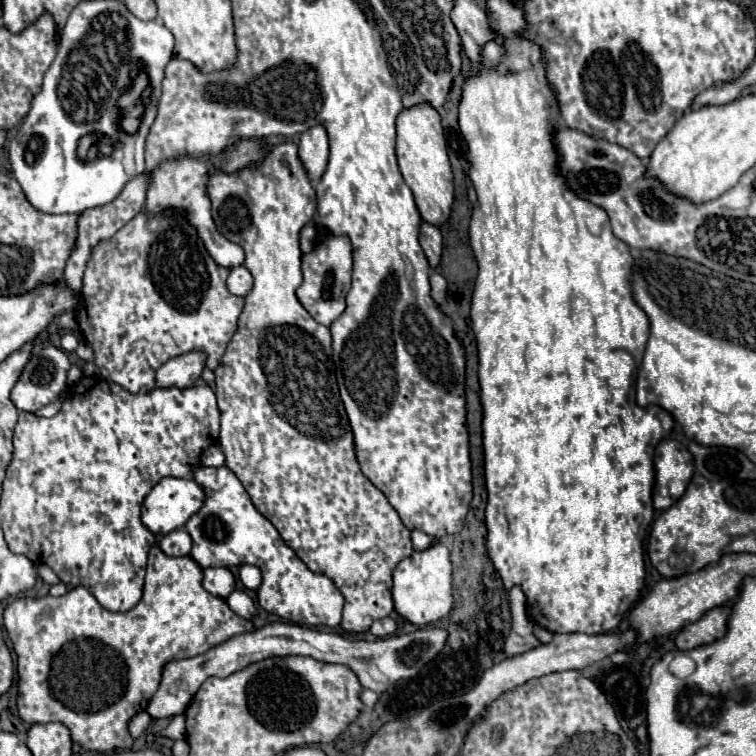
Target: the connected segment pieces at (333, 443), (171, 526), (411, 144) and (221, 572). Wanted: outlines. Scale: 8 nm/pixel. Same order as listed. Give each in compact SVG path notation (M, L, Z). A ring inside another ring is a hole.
M280 143L274 145L270 155L262 161L262 165L258 169L246 169L246 171L236 171L236 173L220 173L214 171L210 175L208 181L208 195L212 199L212 219L218 227L218 231L232 243L240 245L246 251L246 269L252 273L254 277L254 287L246 297L244 303L244 311L238 319L238 329L234 333L234 337L230 339L226 353L222 357L222 365L216 367L216 397L218 397L218 407L220 407L220 447L226 455L226 467L242 481L244 489L248 491L248 495L252 497L252 503L256 505L256 509L278 529L278 533L282 535L282 539L286 541L288 547L294 549L294 553L308 565L310 571L314 573L322 573L328 579L332 579L332 583L340 589L340 593L344 595L344 611L342 611L342 623L340 627L344 631L350 633L364 633L370 629L370 623L376 619L384 619L392 613L394 605L392 605L392 597L390 597L390 587L392 587L392 571L394 567L410 557L414 553L412 547L412 539L410 539L410 529L402 523L400 515L394 511L394 507L390 507L390 503L386 501L384 493L380 489L376 489L370 479L362 473L360 463L356 459L356 449L354 449L354 433L350 429L350 421L348 415L344 411L344 403L340 399L338 393L338 385L336 385L336 375L334 375L334 363L332 363L332 337L328 327L320 325L318 321L314 321L310 317L310 313L302 307L302 303L296 297L296 289L302 283L302 269L300 269L300 259L302 259L302 251L300 251L300 229L312 221L314 213L316 213L316 191L308 179L308 173L298 157L298 147L294 143Z
M162 479L142 503L142 523L156 535L182 529L204 505L204 491L192 479Z
M426 103L404 109L396 119L396 131L398 131L396 155L402 177L406 185L412 189L422 219L430 225L440 227L448 221L454 203L454 181L452 181L452 169L448 161L448 149L446 149L440 115L434 107Z
M224 567L204 569L204 589L208 593L226 599L226 595L230 595L230 591L234 591L234 587L236 587L234 575L228 569L224 569Z

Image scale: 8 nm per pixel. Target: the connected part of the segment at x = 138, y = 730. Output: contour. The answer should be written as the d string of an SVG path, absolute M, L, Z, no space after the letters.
M142 711L142 713L134 715L134 719L130 721L130 735L132 735L134 739L138 739L138 737L146 731L148 723L150 723L150 715L148 715L146 711Z

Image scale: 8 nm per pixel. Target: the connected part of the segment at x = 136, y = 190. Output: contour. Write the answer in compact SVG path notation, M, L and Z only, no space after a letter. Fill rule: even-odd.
M138 175L134 179L130 179L122 193L112 201L112 203L106 203L102 207L94 207L94 209L86 209L78 215L78 237L74 241L74 247L72 247L72 253L66 261L66 269L64 269L64 281L66 285L70 285L74 291L80 293L80 287L82 287L82 275L84 275L84 269L86 269L86 263L90 261L92 257L92 249L102 243L102 241L108 241L114 237L116 231L120 231L130 219L134 219L142 207L144 207L144 201L146 201L146 187L148 187L148 175Z

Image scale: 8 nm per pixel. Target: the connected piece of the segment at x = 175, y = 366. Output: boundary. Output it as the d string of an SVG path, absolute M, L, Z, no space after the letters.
M190 351L180 357L170 359L156 371L158 387L192 387L202 371L206 369L206 353L204 351Z

